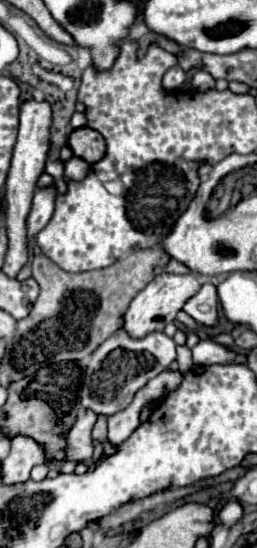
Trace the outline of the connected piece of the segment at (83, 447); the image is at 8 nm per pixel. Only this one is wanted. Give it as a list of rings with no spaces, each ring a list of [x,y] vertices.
[[[84,409],[84,413],[76,417],[72,429],[66,435],[66,447],[64,447],[66,459],[64,461],[90,463],[92,451],[94,451],[92,427],[94,427],[96,419],[98,419],[98,415],[92,409]]]

